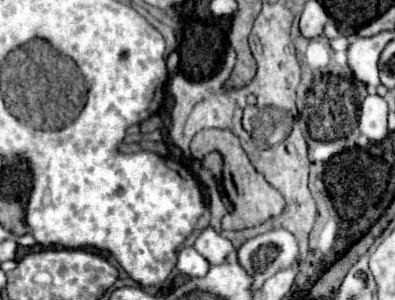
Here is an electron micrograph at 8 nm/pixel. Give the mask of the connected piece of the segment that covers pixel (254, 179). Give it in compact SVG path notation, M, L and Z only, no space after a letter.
M201 131L193 137L191 141L191 153L197 159L197 151L219 151L223 155L223 179L233 181L233 191L231 191L231 201L233 201L233 211L223 217L223 229L243 229L243 227L255 227L267 221L269 217L277 217L285 209L285 199L283 195L265 183L265 177L251 165L247 159L239 139L231 131Z

